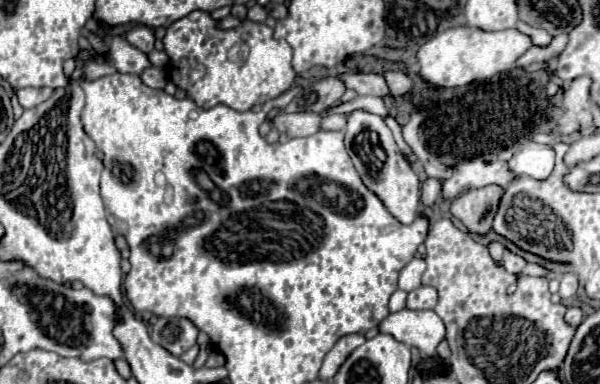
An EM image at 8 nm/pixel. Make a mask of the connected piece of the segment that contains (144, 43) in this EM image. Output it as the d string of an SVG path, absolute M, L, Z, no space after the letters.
M141 27L141 31L129 31L125 37L133 47L141 49L143 53L151 53L155 49L155 33L147 27Z

